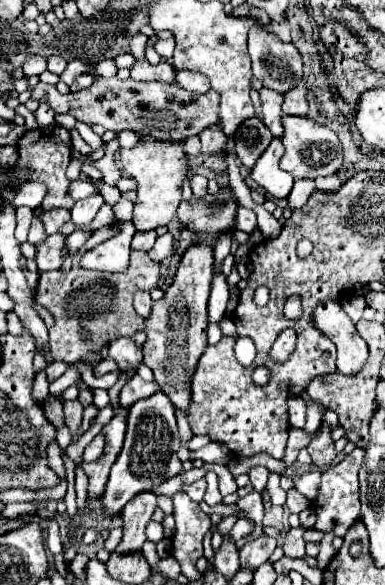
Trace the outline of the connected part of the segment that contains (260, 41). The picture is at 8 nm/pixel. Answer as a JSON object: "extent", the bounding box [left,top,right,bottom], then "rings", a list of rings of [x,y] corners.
{"extent":[248,21,302,93],"rings":[[[258,21],[248,35],[252,73],[266,89],[286,93],[302,79],[302,57],[292,43],[280,41],[268,27]]]}

